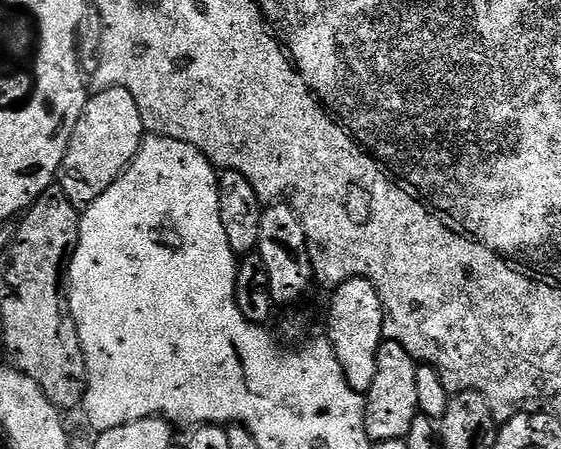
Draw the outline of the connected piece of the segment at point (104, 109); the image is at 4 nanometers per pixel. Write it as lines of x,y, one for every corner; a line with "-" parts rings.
120,85
92,92
63,160
62,172
65,177
67,173
71,180
65,186
66,192
83,203
93,202
105,195
105,191
109,191
109,187
113,187
117,178
131,166
144,140
143,112
139,110
139,101
132,93

